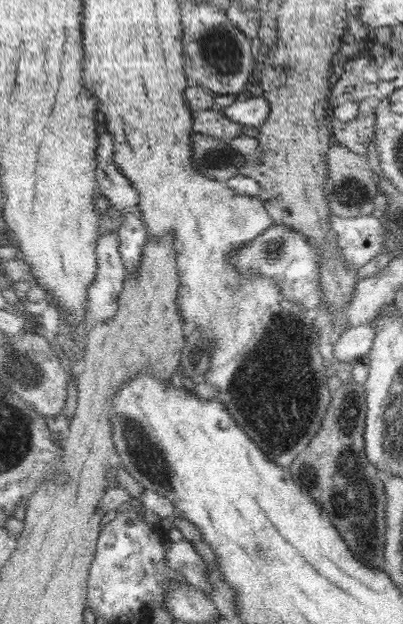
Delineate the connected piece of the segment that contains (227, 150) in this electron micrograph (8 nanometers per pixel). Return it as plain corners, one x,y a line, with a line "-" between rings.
195,133
192,136
193,166
205,176
225,183
229,178
239,175
246,165
246,157
232,148
227,141

